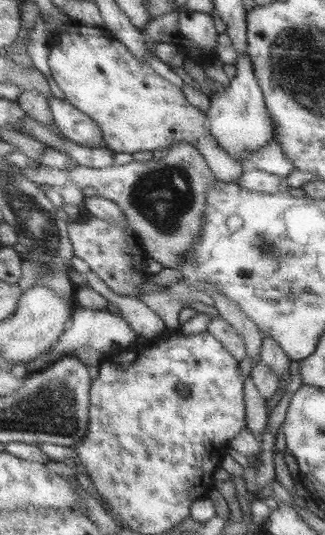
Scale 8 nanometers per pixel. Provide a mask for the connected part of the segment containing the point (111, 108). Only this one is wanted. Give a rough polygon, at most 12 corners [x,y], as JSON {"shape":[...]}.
{"shape":[[81,24],[51,36],[65,100],[112,151],[181,140],[218,180],[241,163],[182,88]]}

